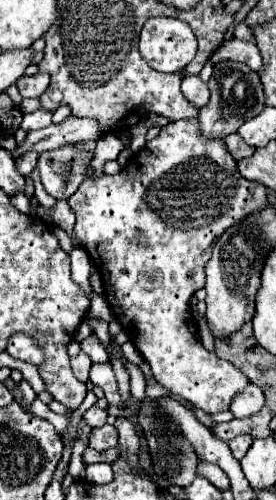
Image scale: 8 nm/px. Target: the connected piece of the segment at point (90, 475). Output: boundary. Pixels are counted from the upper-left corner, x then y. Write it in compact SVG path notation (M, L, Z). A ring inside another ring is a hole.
M92 464L86 466L86 480L92 484L108 484L112 482L114 472L110 468L110 464Z

